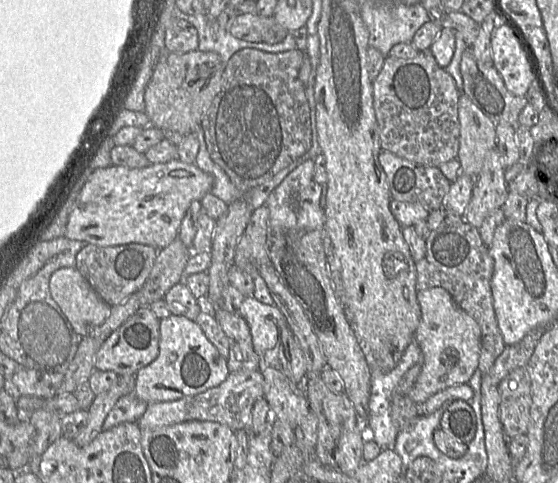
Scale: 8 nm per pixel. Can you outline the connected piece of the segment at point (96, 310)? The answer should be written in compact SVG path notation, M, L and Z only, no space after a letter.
M61 268L49 281L52 298L76 333L86 336L109 316L111 306L104 302L76 268Z

